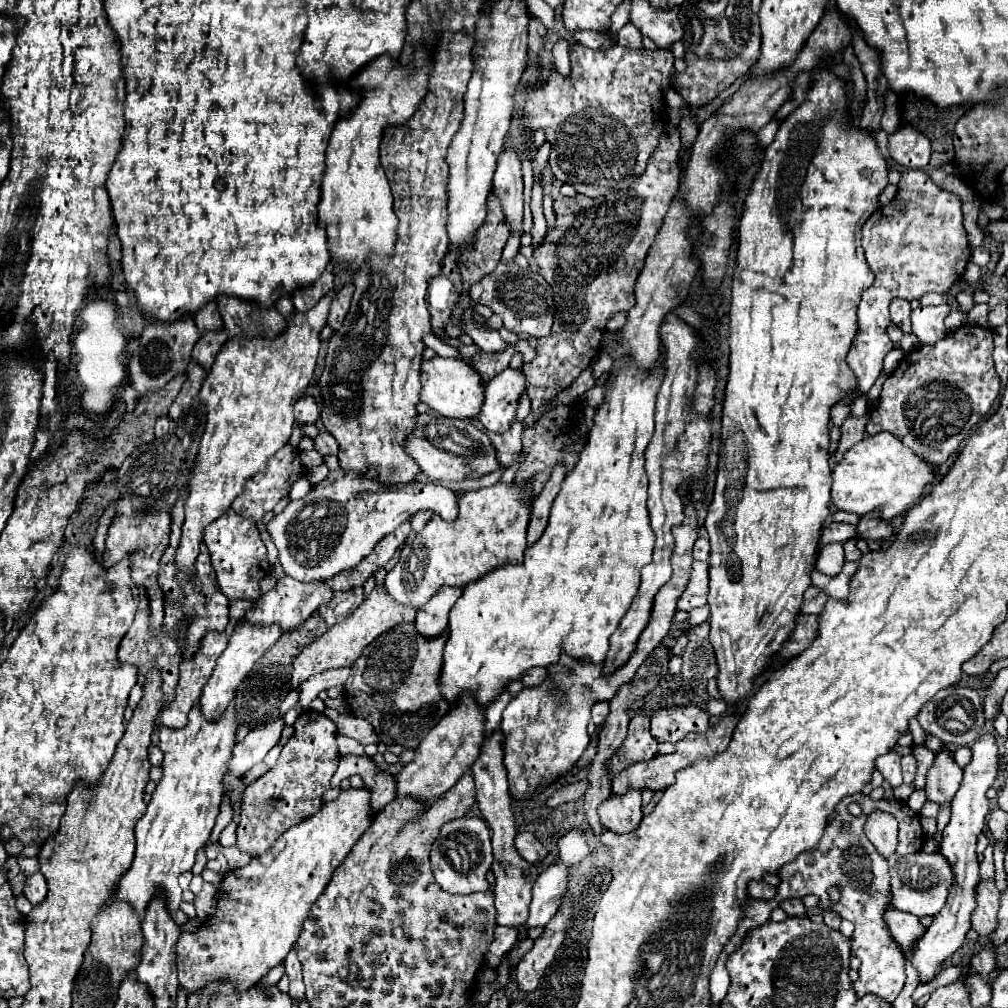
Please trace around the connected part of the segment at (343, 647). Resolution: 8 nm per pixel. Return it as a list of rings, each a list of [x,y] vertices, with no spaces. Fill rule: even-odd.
[[[376,587],[362,603],[360,607],[356,607],[346,621],[332,625],[326,633],[322,633],[318,639],[314,639],[314,643],[310,643],[308,647],[304,647],[304,651],[294,659],[294,673],[292,673],[292,687],[298,689],[302,685],[302,681],[306,681],[308,677],[320,673],[320,671],[328,671],[328,669],[338,669],[338,667],[350,667],[350,663],[354,663],[354,659],[358,659],[358,655],[362,653],[362,649],[376,639],[378,633],[402,623],[402,621],[414,621],[418,607],[412,605],[400,605],[394,599],[390,599],[390,595],[386,593],[384,587]]]

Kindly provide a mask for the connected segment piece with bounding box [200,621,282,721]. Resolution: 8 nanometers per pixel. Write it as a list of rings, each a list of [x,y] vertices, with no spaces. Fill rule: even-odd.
[[[238,623],[232,631],[232,637],[228,641],[228,647],[224,649],[224,653],[218,657],[214,673],[210,677],[210,681],[206,683],[202,695],[200,695],[200,709],[204,713],[206,719],[218,719],[222,715],[222,711],[228,707],[228,703],[234,699],[234,691],[238,687],[238,683],[242,683],[242,679],[250,673],[250,669],[254,667],[254,663],[258,661],[258,657],[270,649],[278,637],[282,635],[282,629],[274,623],[274,625],[258,625],[258,623]]]

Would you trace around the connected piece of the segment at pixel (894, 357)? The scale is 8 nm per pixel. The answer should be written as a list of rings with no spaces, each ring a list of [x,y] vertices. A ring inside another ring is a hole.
[[[894,347],[888,355],[886,355],[886,359],[884,359],[884,373],[886,375],[890,375],[890,371],[894,371],[894,367],[898,367],[898,363],[900,363],[900,359],[904,357],[904,351],[900,349],[900,347]]]

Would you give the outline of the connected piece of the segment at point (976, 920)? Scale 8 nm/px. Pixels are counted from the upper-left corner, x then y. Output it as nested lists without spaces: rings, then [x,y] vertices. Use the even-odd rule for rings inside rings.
[[[994,879],[980,881],[976,887],[976,909],[972,915],[972,929],[978,931],[978,935],[988,937],[994,927],[998,925],[998,907],[1000,907],[1000,891],[994,885]]]

